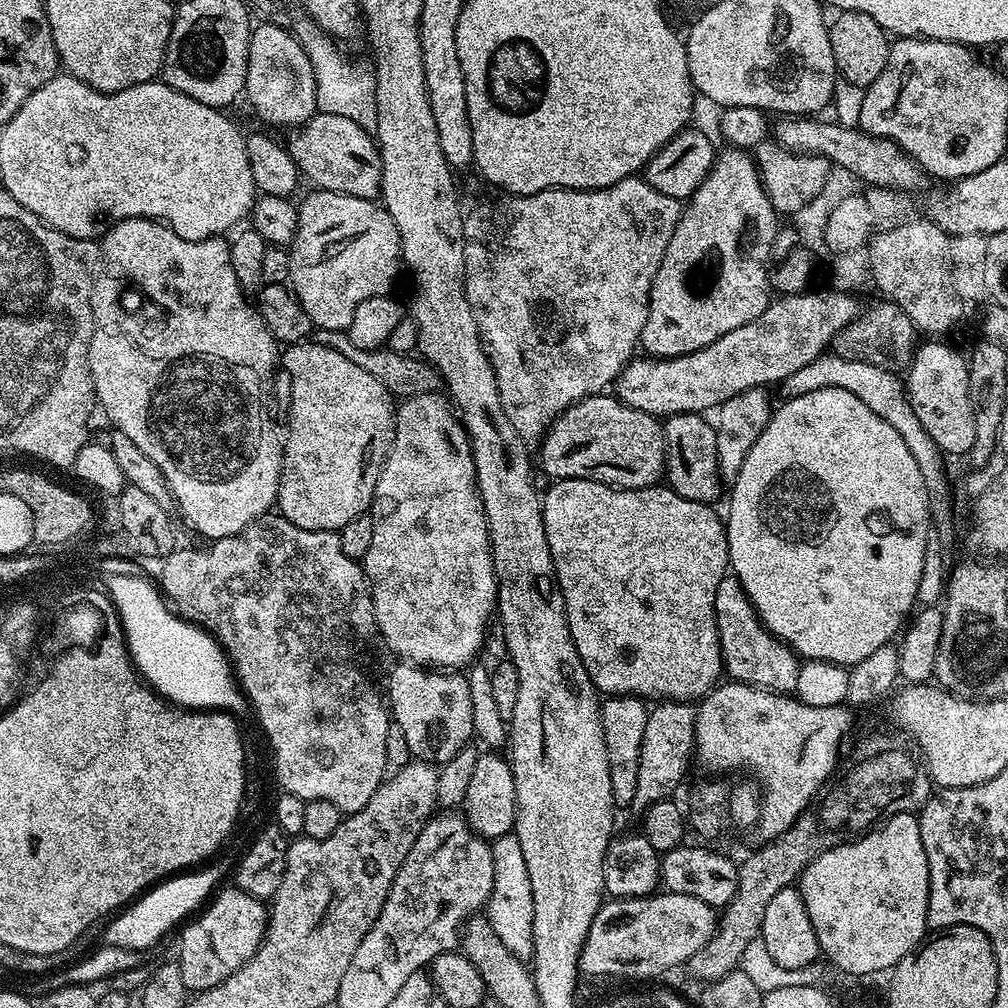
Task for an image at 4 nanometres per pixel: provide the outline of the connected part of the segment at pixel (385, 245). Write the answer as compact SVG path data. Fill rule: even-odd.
M312 190L312 193L310 193L304 201L299 201L296 213L298 214L298 230L296 231L296 236L292 240L292 243L290 245L290 251L288 253L287 283L290 285L292 293L295 294L295 296L298 298L298 302L302 306L302 310L306 310L306 314L310 318L310 322L312 323L313 329L345 331L351 326L351 320L355 316L355 308L358 306L360 302L365 302L366 298L378 298L379 296L389 295L389 293L393 291L393 289L391 289L392 280L398 279L400 276L400 272L402 276L402 257L400 255L400 235L398 234L398 230L396 229L396 227L394 226L394 222L390 218L390 214L379 203L370 200L363 200L362 198L358 198L357 196L347 196L346 194L342 194L341 192L325 192L323 190Z

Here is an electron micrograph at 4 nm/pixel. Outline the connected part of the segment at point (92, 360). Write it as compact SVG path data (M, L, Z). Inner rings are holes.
M126 218L117 220L103 233L99 241L102 257L102 272L108 276L97 275L92 286L92 337L88 347L88 365L94 382L96 399L99 407L104 407L106 415L112 419L112 428L126 434L158 470L168 483L172 492L175 507L180 507L184 520L200 536L205 536L205 541L211 542L237 536L243 528L250 526L258 517L269 511L268 507L276 504L276 491L280 485L281 457L260 456L260 439L264 436L264 420L260 417L260 387L264 379L272 372L272 367L278 364L278 341L272 337L266 322L261 318L257 305L252 304L249 297L241 288L238 278L234 274L234 266L230 262L230 244L227 239L211 236L205 240L187 240L178 238L167 224L159 220L146 218ZM127 284L140 288L140 292L148 301L144 308L137 312L127 312L120 305L120 291Z

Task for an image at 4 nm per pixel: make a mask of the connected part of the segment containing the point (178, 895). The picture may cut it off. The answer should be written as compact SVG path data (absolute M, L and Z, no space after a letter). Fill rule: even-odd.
M211 864L204 866L209 866L209 868L201 867L199 870L188 870L183 874L165 878L147 889L143 895L131 901L123 910L117 911L107 921L109 924L108 929L104 932L103 943L110 947L125 948L128 951L152 950L152 947L176 923L179 925L181 922L187 921L213 895L212 887L223 878L224 868L220 864ZM200 870L201 872L196 872Z

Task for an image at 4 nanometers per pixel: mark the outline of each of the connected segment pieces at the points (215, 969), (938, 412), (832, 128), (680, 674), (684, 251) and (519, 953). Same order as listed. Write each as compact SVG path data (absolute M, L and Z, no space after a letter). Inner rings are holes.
M229 886L218 896L195 919L183 925L184 933L180 936L178 963L182 970L182 982L192 994L210 990L238 971L256 953L268 926L269 909L265 901L235 886Z
M932 338L929 344L921 343L912 353L912 362L906 369L906 391L908 401L922 422L922 430L934 438L941 453L952 456L967 457L974 446L974 426L976 425L976 409L974 407L974 382L968 373L965 353L955 352L948 344L940 344L939 339Z
M785 116L779 117L780 121L773 123L770 128L771 135L777 144L782 145L786 150L798 152L804 156L825 156L833 165L845 168L852 176L857 176L860 180L865 180L865 185L877 186L881 188L894 188L905 194L913 194L926 181L926 173L916 161L909 158L908 153L899 148L893 140L887 140L881 136L871 136L868 132L859 127L843 128L840 124L827 124L821 118L809 118L806 116Z
M556 480L549 484L552 485L549 486L548 493L545 491L542 496L546 542L550 546L550 554L552 555L554 570L556 571L556 580L560 583L560 593L564 599L564 609L566 610L568 629L572 635L572 641L578 650L578 658L582 662L586 674L591 678L592 685L596 687L597 693L607 694L608 696L639 696L641 698L656 696L652 698L667 698L669 700L683 700L685 702L696 702L707 696L717 681L721 679L722 673L724 672L724 663L722 662L720 643L718 642L718 626L714 618L714 590L718 590L718 582L722 582L722 578L729 575L730 572L728 562L728 534L721 513L719 516L719 514L715 512L717 509L711 504L699 504L690 498L682 498L678 493L672 491L672 489L667 486L653 486L651 488L612 488L608 484L599 484L593 480Z
M731 146L725 147L725 149L725 152L724 149L717 151L716 161L712 164L710 174L706 174L702 186L698 186L696 193L689 196L683 205L678 226L666 246L666 254L662 254L662 262L656 268L656 277L648 295L646 326L642 326L639 343L641 349L645 348L648 351L645 353L649 357L685 356L694 350L702 350L702 346L710 346L710 342L722 338L722 334L726 334L730 330L738 330L738 326L746 326L746 322L754 322L754 318L758 318L758 314L762 314L768 309L770 303L770 296L767 296L767 292L770 292L770 257L772 255L774 234L778 227L778 213L772 207L770 198L764 189L764 183L760 181L760 172L756 169L755 159L745 149Z
M515 834L499 836L491 841L494 862L494 886L486 905L486 915L494 934L502 938L506 950L525 962L532 958L532 923L534 922L534 894L530 890L530 874L526 870L526 858L522 858L522 846Z

